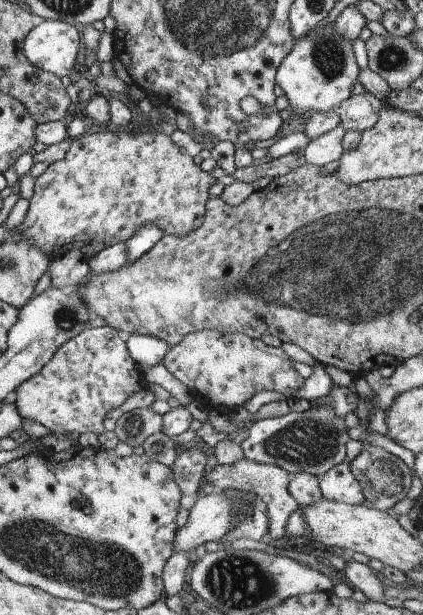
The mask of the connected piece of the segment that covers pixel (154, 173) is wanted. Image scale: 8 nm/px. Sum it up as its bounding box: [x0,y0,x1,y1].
[19,127,216,260]

